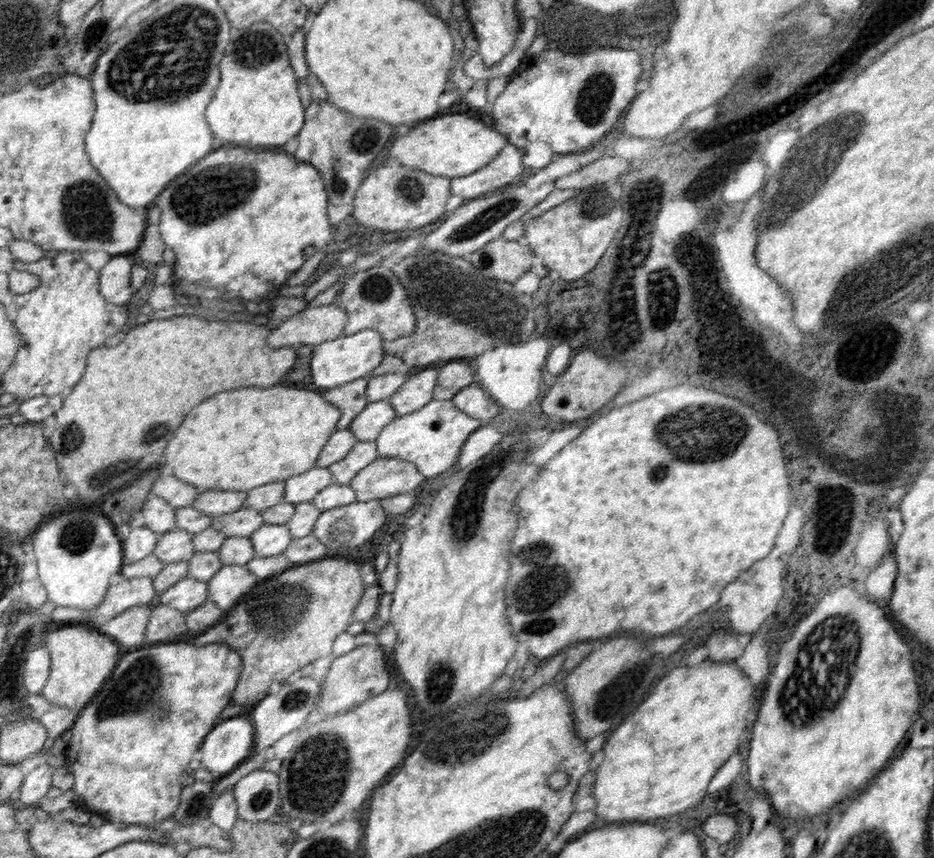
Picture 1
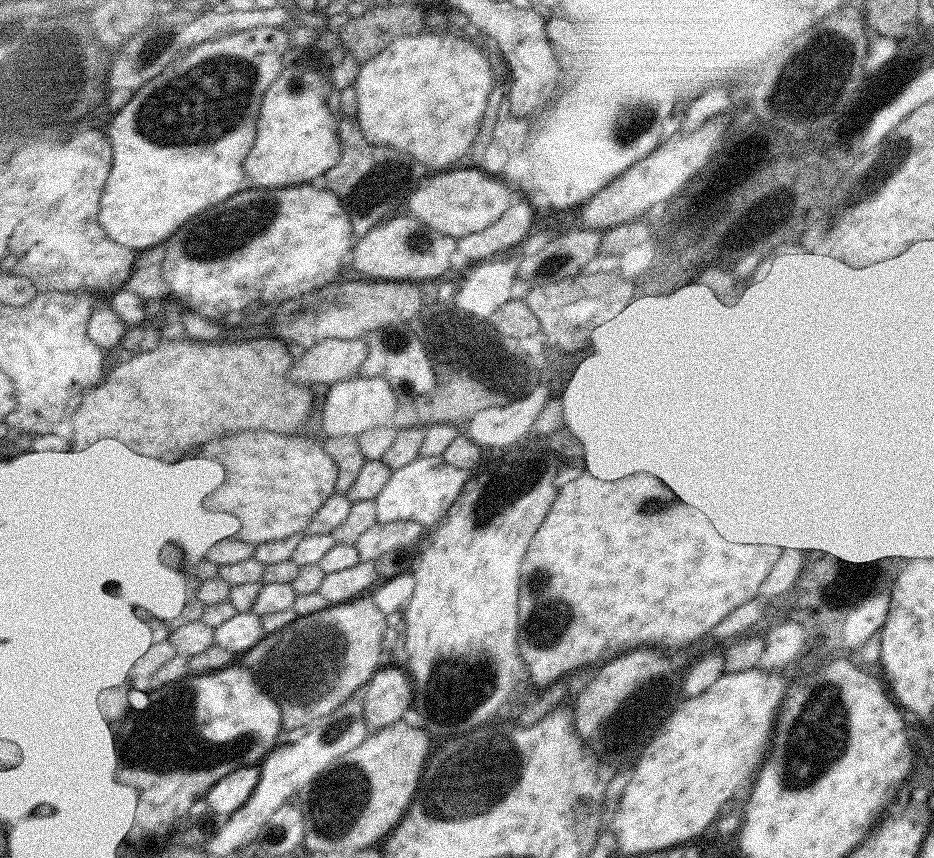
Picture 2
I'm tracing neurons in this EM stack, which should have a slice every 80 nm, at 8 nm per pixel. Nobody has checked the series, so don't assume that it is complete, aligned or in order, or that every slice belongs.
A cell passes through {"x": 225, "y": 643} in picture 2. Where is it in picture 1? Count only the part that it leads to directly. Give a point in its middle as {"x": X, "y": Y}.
{"x": 231, "y": 582}

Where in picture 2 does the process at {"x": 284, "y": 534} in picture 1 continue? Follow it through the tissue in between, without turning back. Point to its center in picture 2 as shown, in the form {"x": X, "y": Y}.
{"x": 275, "y": 598}

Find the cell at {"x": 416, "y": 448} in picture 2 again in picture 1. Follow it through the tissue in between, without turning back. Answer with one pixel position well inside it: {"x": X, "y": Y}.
{"x": 418, "y": 393}

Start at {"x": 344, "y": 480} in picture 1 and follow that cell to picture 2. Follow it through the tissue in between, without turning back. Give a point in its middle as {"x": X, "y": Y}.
{"x": 362, "y": 516}

